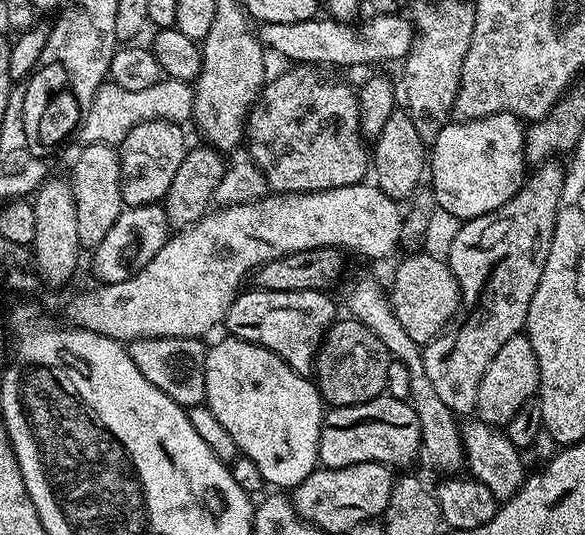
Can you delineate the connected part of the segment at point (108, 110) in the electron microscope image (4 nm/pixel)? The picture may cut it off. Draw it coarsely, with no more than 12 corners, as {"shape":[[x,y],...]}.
{"shape":[[190,81],[147,90],[106,82],[81,121],[80,143],[120,146],[148,120],[184,125]]}

